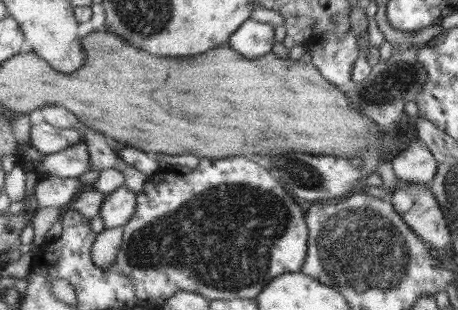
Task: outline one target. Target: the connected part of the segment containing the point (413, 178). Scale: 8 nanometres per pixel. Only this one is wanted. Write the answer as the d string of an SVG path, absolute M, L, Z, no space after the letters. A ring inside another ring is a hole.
M411 139L399 155L389 158L393 173L399 182L428 186L436 171L437 162L423 143Z

